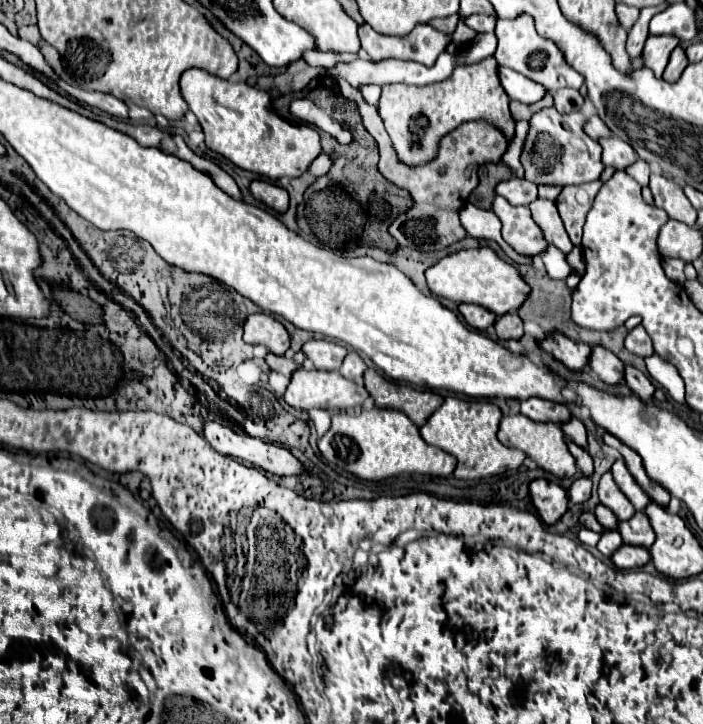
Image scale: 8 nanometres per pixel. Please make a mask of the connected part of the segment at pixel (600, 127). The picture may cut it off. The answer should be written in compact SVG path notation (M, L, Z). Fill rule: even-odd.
M591 115L587 119L589 127L585 127L585 133L591 137L591 139L597 139L597 137L609 137L609 129L605 127L605 123L597 117L597 115Z

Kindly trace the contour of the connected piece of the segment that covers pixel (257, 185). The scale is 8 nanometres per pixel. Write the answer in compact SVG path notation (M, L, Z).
M257 179L257 181L251 183L249 191L251 191L251 195L253 195L255 199L259 199L259 201L265 203L267 207L275 209L277 213L285 213L285 211L289 209L289 195L287 195L285 189L281 189L281 187L277 187L277 185L271 185L271 183L267 183L267 181Z

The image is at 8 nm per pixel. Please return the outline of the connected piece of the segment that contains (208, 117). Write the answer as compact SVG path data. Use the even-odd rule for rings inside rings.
M189 69L181 75L181 95L203 127L205 145L245 171L253 171L271 181L281 177L295 179L301 177L321 153L317 131L305 123L289 123L281 119L273 111L267 91L259 87L231 83L201 69Z

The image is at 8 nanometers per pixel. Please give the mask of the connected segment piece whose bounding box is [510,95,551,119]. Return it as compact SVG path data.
M547 95L545 99L533 103L533 105L523 105L523 103L517 103L517 101L511 100L510 102L510 112L513 119L529 119L535 111L543 109L543 107L549 107L551 105L551 97Z

